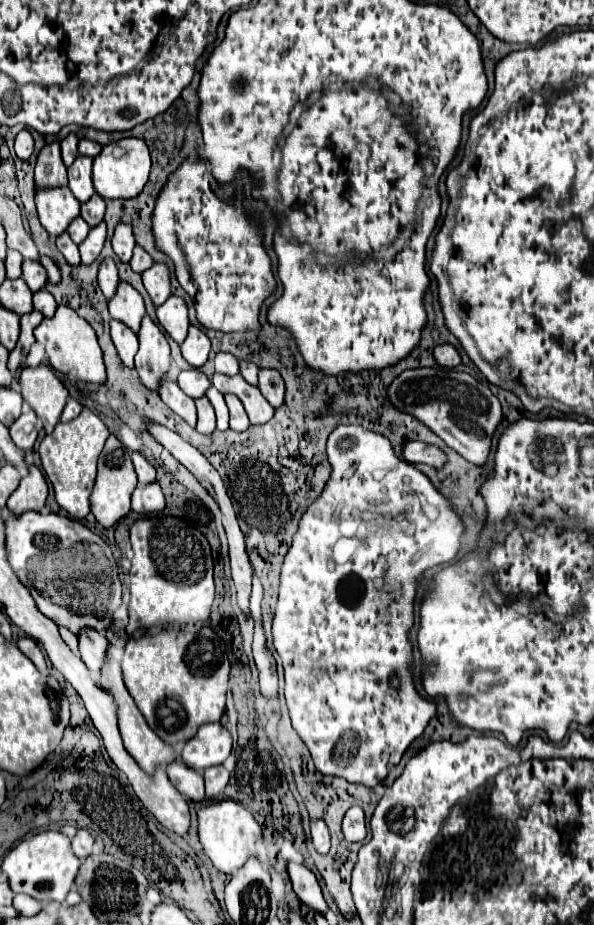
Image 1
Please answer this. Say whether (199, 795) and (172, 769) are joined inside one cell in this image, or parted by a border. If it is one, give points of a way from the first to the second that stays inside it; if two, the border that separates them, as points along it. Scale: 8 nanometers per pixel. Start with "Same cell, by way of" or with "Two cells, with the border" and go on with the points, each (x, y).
Same cell, by way of (188, 780)

